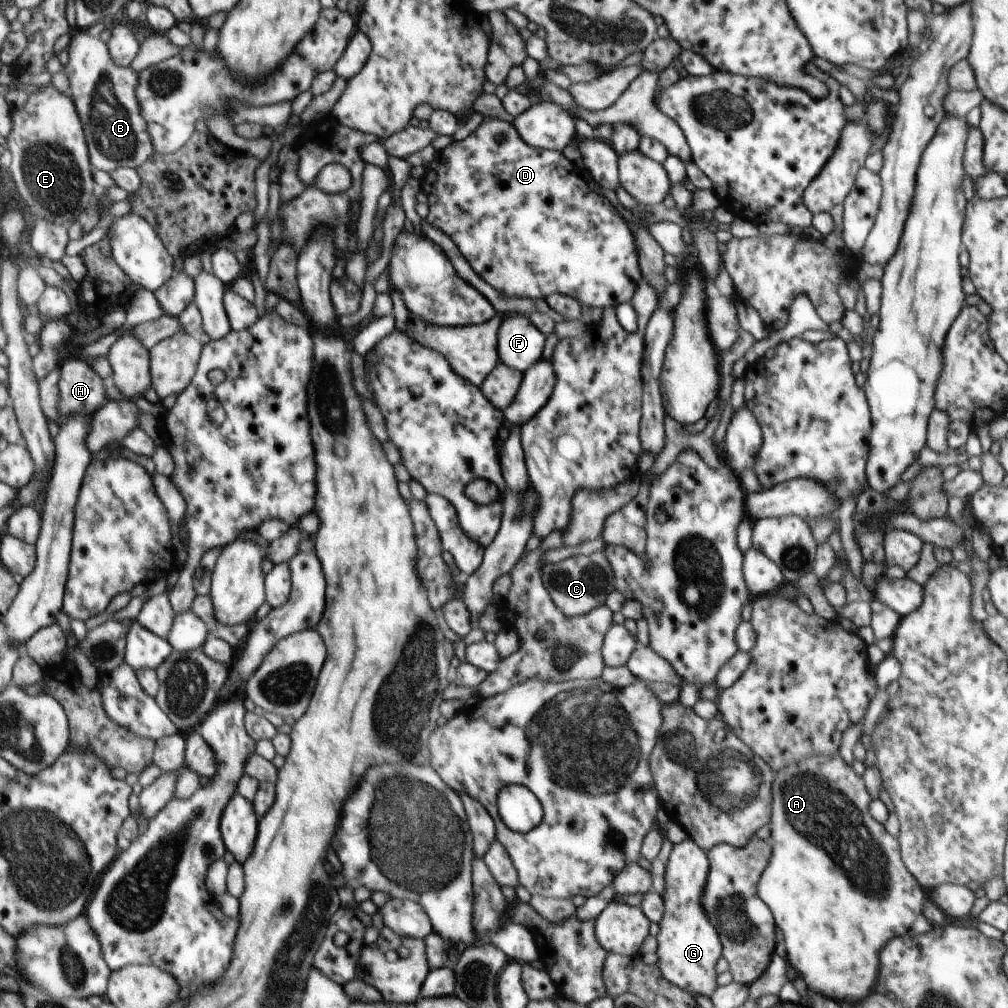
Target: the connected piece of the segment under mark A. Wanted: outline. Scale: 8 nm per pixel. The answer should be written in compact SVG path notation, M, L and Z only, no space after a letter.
M840 754L834 756L810 756L798 764L788 766L782 772L774 772L774 784L772 784L772 814L769 822L770 843L772 846L772 856L770 862L766 866L766 870L762 872L758 881L758 896L766 903L771 910L775 925L782 930L784 942L786 946L786 960L790 967L800 973L800 977L804 979L808 988L822 996L830 996L836 998L838 1002L852 1002L856 1004L858 1000L862 1000L864 996L868 996L872 984L876 982L876 968L878 968L878 950L894 936L904 936L911 932L912 924L918 916L922 914L924 903L929 899L927 893L918 880L910 874L900 852L900 844L897 838L886 831L883 824L874 820L870 816L869 804L873 798L870 796L864 781L851 766L848 766Z

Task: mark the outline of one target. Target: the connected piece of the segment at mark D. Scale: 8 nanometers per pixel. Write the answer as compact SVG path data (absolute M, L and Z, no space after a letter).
M486 116L482 124L467 138L453 141L441 150L434 160L426 164L421 181L422 192L426 194L429 204L429 214L424 220L451 238L458 250L462 252L462 256L468 260L472 270L494 290L502 292L502 295L506 295L508 298L512 296L545 299L553 294L561 294L572 296L581 305L601 309L616 308L623 302L631 302L638 282L641 280L641 268L636 238L634 238L632 230L628 228L625 219L606 197L590 188L586 175L574 162L568 160L562 152L540 150L526 144L520 138L513 122Z

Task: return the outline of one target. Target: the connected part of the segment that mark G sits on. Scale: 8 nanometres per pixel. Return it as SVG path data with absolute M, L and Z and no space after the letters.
M687 838L678 844L673 844L664 882L666 890L662 894L664 900L664 916L659 922L657 966L662 976L683 991L694 996L711 998L716 992L718 974L716 962L722 957L722 944L716 928L710 924L704 908L702 894L709 875L710 863L707 851L702 850L692 838Z

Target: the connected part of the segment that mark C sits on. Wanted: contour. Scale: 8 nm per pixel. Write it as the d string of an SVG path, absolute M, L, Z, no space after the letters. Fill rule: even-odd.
M596 551L591 555L570 556L565 560L546 564L541 570L541 579L558 610L568 618L584 616L594 608L604 605L608 594L615 590L613 570L604 551Z

